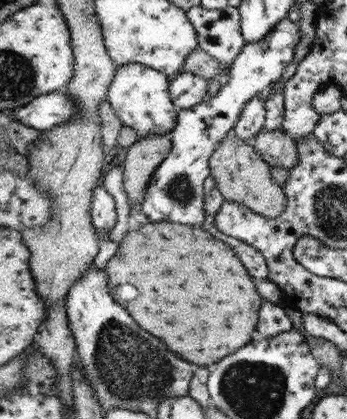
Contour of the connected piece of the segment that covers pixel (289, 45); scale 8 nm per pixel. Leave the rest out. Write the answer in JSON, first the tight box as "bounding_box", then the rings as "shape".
{"bounding_box":[130,18,300,225],"shape":[[[285,18],[258,43],[248,43],[232,62],[228,79],[208,101],[189,109],[177,110],[176,126],[172,129],[172,150],[154,171],[142,203],[130,203],[130,214],[141,224],[154,222],[201,225],[206,219],[205,181],[210,176],[209,160],[224,135],[232,131],[242,109],[252,99],[262,95],[270,83],[279,80],[294,57],[300,43],[300,26]]]}

